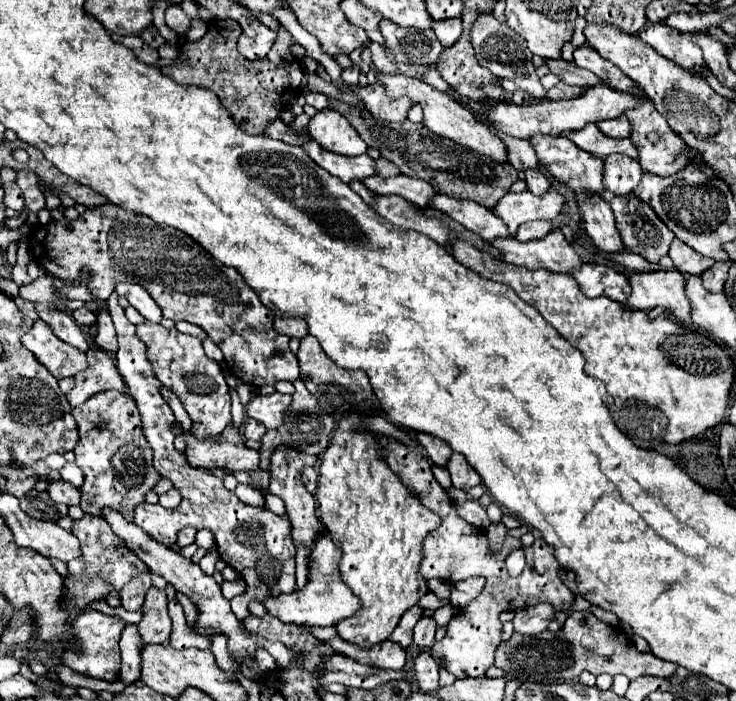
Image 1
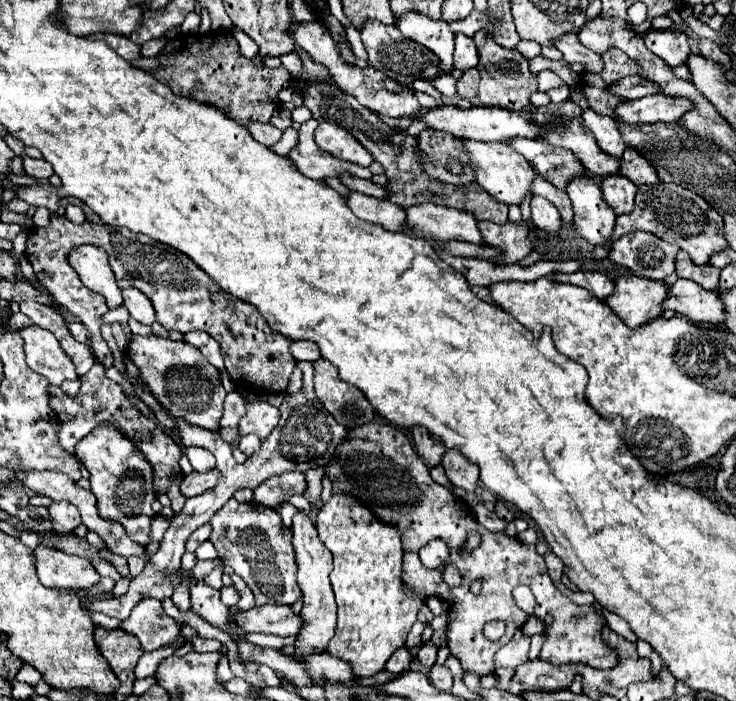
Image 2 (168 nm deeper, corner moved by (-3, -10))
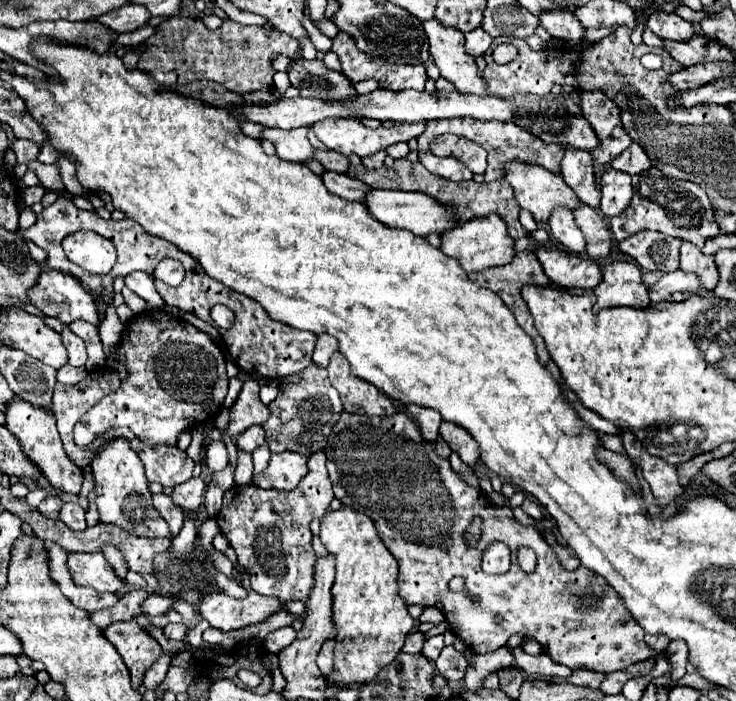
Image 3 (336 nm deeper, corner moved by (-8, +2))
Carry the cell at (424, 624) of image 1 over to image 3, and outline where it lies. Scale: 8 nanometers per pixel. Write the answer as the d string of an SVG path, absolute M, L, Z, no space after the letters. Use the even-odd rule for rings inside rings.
M440 634L440 636L432 636L430 640L426 640L426 642L424 642L422 654L424 654L430 662L434 662L442 648L444 648L444 636L442 636L442 634Z

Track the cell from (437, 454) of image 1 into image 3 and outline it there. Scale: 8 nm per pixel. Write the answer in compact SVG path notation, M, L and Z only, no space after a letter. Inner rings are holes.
M418 408L418 410L406 410L418 424L422 436L428 440L428 442L436 442L436 438L440 436L440 424L442 424L442 416L440 412L436 410L430 410L430 408Z

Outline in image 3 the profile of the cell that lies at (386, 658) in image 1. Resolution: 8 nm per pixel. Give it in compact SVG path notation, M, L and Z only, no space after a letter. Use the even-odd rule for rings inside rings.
M410 632L408 640L406 640L404 648L402 648L402 652L406 652L406 654L418 654L422 650L422 642L424 642L422 632Z

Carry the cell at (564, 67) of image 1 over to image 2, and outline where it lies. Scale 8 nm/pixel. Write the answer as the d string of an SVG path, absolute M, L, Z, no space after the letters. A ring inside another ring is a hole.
M627 76L619 84L615 84L615 88L611 88L611 92L623 96L625 100L635 100L635 98L659 94L659 86L653 80L643 78L643 76Z

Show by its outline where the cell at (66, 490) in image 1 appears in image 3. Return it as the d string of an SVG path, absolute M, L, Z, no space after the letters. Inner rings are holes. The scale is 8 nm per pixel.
M64 502L62 510L60 510L60 520L72 530L84 530L86 528L84 514L86 512L80 508L78 502Z

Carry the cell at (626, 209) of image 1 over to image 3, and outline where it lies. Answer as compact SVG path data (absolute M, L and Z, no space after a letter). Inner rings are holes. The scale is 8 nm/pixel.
M644 230L618 242L618 248L624 254L632 256L636 264L644 270L662 270L662 272L678 270L678 248L680 248L678 238Z

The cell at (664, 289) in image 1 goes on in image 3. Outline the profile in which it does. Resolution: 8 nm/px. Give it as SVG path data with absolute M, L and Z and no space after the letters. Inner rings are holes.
M614 262L602 266L604 280L594 288L596 304L594 310L614 308L614 306L632 306L648 308L648 286L644 284L642 270L632 262Z

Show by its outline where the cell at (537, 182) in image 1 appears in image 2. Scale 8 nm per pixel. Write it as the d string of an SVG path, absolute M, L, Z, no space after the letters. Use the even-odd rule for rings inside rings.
M533 196L533 200L531 200L531 214L533 214L535 228L539 228L539 230L557 234L561 230L561 226L563 226L557 208L549 200L543 200L541 196Z

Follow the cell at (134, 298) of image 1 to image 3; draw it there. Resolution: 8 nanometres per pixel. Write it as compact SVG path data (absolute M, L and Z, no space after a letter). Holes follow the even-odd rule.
M132 272L128 274L126 278L126 286L136 292L140 298L146 300L148 308L162 308L164 306L164 300L160 298L160 294L154 290L154 282L152 282L152 276L144 274L144 272Z

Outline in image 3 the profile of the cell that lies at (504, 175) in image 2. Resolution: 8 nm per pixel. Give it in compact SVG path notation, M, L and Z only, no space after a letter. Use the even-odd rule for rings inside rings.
M510 160L508 164L504 164L504 180L508 180L508 184L514 188L514 196L518 200L520 208L530 210L534 220L540 224L544 224L550 218L550 212L556 206L566 206L570 210L580 206L578 196L562 180L562 176L548 172L546 168L540 168L538 164L522 164L520 160Z

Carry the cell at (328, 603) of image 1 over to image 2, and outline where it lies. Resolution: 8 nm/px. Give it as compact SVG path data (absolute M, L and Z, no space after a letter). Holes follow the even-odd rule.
M279 604L253 606L251 610L245 612L235 610L231 620L243 632L263 632L275 636L297 636L303 624L301 616L293 614L289 606L279 606Z

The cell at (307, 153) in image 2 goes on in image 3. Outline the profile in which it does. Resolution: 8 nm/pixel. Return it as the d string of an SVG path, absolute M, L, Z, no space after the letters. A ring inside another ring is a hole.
M312 126L308 128L292 128L292 130L282 130L282 128L266 128L262 138L268 138L274 142L276 146L276 154L282 160L290 160L290 162L306 162L314 158L314 146L308 140L308 132L312 130Z

